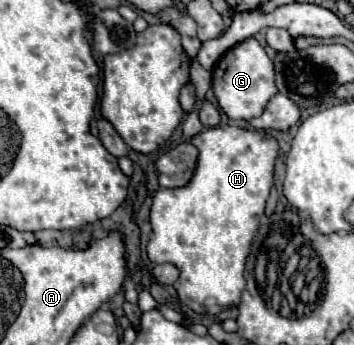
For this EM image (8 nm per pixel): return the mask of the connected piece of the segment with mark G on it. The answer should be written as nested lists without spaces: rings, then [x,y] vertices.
[[[244,39],[242,43],[234,45],[222,59],[216,63],[212,71],[212,89],[218,99],[220,109],[236,121],[248,121],[252,117],[260,117],[266,109],[266,103],[278,93],[274,85],[274,65],[272,59],[266,55],[264,47],[254,39]]]

